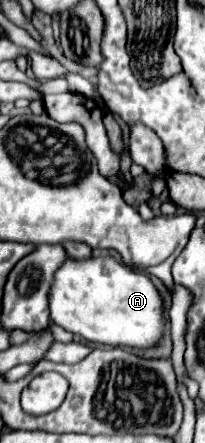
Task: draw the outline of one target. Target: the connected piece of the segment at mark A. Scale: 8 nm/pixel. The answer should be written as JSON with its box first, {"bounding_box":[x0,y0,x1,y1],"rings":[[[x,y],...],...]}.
{"bounding_box":[50,256,166,348],"rings":[[[92,256],[84,262],[66,258],[50,290],[52,322],[82,336],[90,344],[154,348],[166,330],[164,298],[144,272],[134,272],[112,256]]]}

